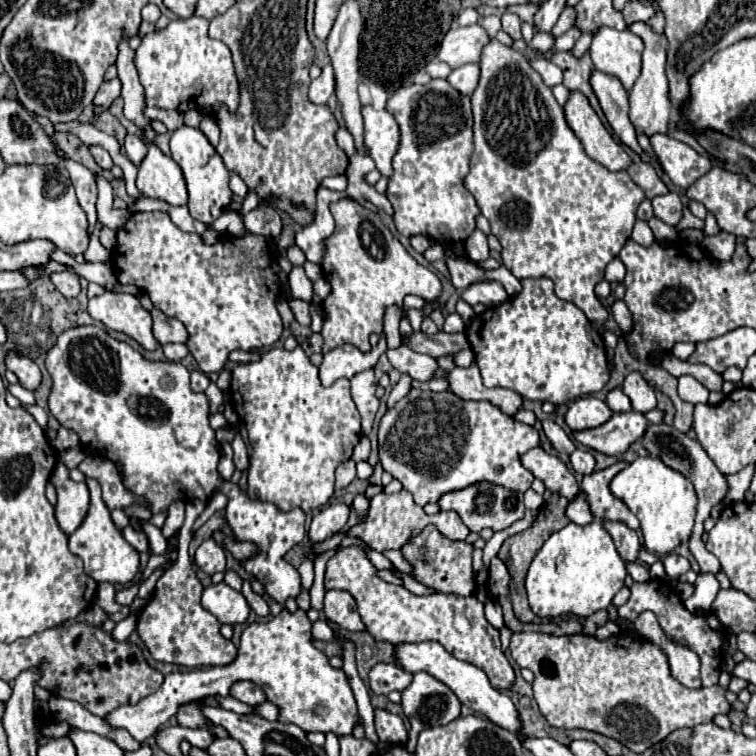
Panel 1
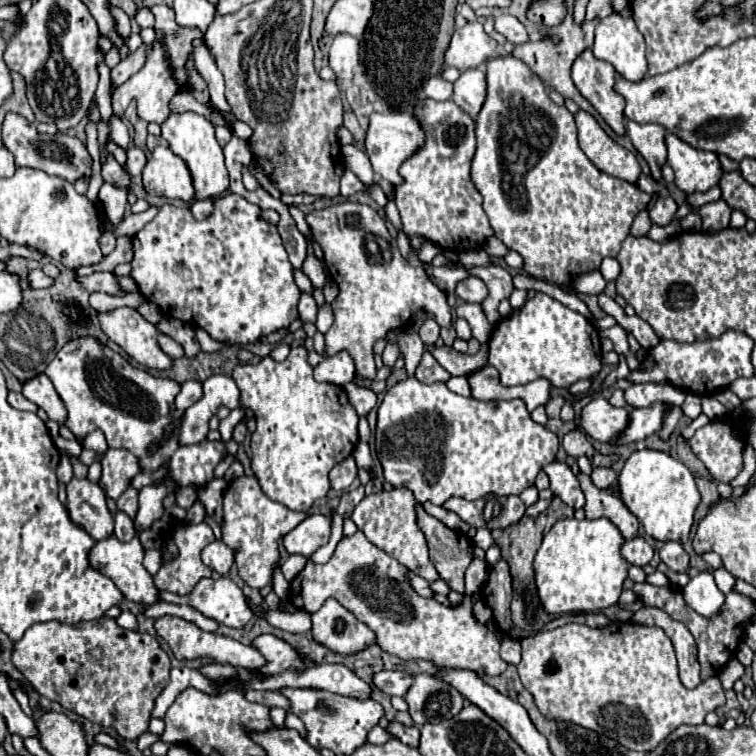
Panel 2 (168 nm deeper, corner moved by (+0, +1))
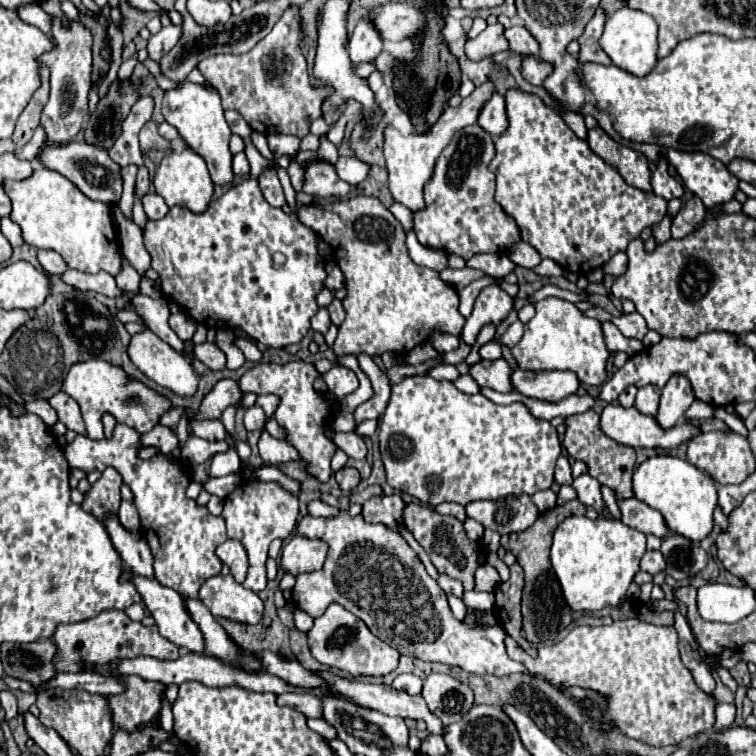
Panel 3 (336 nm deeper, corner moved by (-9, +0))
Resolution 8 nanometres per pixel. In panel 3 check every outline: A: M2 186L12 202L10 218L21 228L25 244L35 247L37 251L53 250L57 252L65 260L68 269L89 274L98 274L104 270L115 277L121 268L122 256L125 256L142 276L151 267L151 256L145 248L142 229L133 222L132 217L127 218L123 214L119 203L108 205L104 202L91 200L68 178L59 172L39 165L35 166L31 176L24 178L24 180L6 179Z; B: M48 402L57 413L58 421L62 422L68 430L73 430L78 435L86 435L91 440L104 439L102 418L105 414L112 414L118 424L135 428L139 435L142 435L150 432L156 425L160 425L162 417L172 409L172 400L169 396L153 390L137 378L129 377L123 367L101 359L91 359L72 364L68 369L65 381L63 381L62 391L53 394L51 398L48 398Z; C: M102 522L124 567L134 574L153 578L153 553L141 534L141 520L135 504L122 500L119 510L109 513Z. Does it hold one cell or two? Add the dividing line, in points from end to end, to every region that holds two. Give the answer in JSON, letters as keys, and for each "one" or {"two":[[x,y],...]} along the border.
{"A":{"two":[[110,205],[119,243],[119,251],[122,255]]},"B":{"two":[[61,391],[64,391],[78,405],[86,434]]},"C":{"two":[[116,512],[118,521],[128,531],[140,534]]}}

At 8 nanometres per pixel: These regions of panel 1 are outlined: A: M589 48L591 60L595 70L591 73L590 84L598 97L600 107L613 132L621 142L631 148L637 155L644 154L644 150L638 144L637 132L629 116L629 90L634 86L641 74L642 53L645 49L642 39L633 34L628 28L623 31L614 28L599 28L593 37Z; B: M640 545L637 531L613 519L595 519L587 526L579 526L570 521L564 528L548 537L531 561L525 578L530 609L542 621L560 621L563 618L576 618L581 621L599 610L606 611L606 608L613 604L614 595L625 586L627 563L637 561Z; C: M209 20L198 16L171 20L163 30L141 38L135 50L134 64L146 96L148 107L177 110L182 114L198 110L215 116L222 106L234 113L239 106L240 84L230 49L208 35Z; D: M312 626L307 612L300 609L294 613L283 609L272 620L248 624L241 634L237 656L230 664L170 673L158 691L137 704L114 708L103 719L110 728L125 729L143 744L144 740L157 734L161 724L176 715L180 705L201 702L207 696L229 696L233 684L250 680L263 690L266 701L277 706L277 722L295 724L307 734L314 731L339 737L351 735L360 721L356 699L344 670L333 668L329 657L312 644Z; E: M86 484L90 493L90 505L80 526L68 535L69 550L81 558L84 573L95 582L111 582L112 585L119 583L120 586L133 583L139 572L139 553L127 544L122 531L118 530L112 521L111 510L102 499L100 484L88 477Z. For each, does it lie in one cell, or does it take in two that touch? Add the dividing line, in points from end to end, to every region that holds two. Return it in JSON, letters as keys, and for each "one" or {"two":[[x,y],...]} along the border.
{"A":{"two":[[595,69],[613,75],[628,91]]},"B":{"two":[[601,521],[603,527],[609,533],[617,553],[627,562]]},"C":"one","D":"one","E":"one"}

